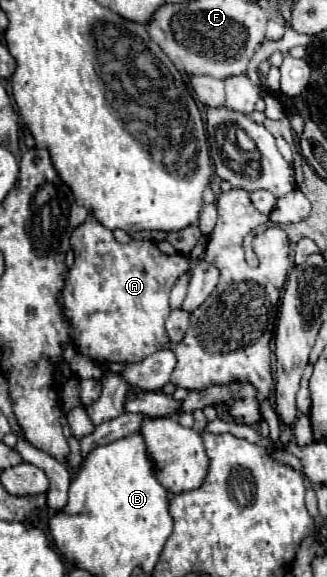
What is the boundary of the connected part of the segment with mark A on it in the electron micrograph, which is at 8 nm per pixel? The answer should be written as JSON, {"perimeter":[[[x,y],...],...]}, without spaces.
{"perimeter":[[[88,210],[88,218],[82,226],[78,226],[72,234],[72,248],[76,254],[74,266],[68,272],[62,300],[64,308],[68,310],[66,318],[72,324],[72,334],[76,348],[82,356],[92,358],[98,364],[104,362],[140,362],[140,358],[146,358],[148,354],[154,354],[156,350],[170,348],[164,322],[170,314],[168,296],[172,286],[178,282],[178,278],[186,272],[190,272],[190,258],[184,254],[164,254],[158,250],[154,242],[148,240],[130,240],[126,244],[112,238],[114,234],[104,228],[96,218],[94,212]]]}

